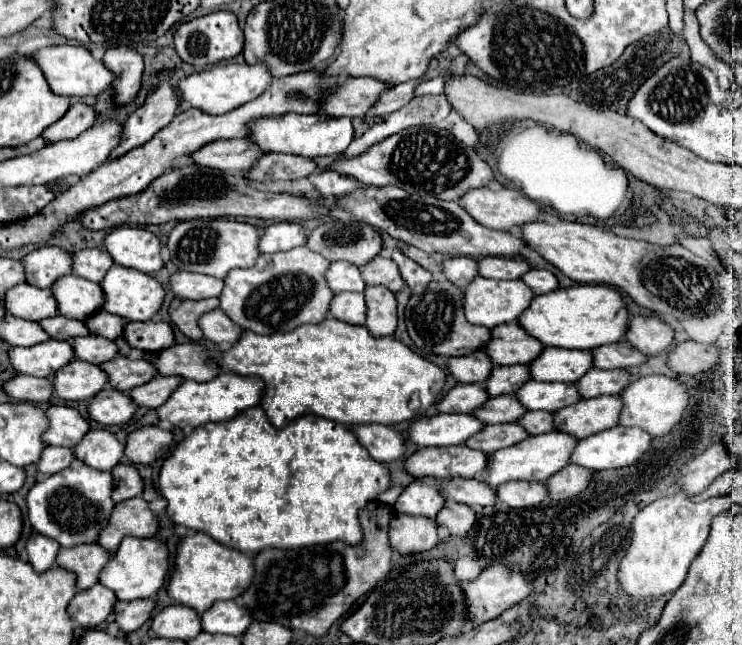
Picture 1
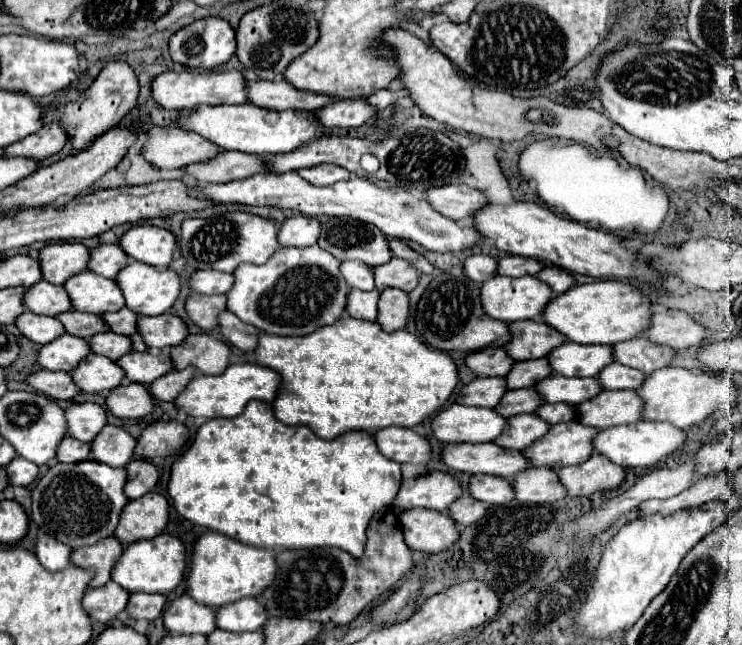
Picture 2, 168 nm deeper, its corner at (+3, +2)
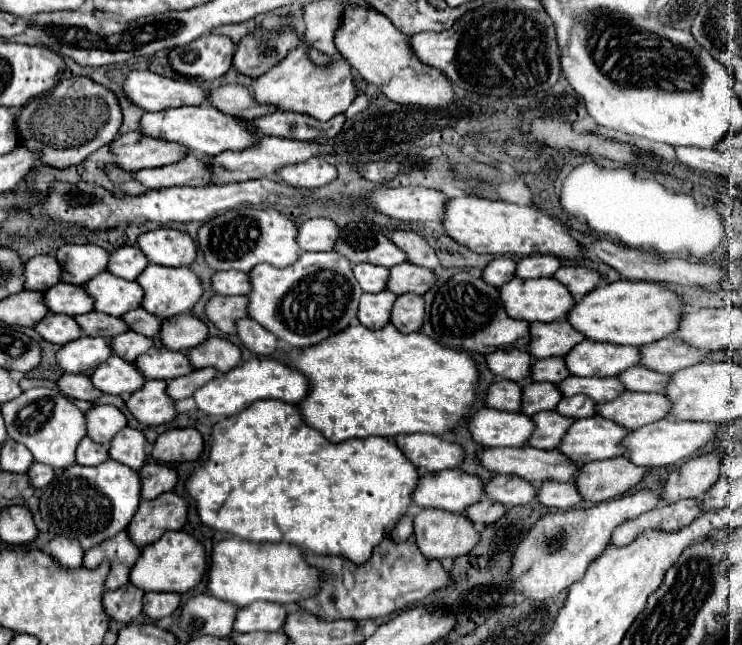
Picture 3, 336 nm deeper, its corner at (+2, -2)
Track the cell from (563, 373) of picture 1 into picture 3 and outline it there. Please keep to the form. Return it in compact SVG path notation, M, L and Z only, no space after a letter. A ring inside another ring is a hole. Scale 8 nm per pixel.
M584 340L576 344L566 356L566 368L572 376L618 376L626 368L638 364L640 350L636 346L616 346L616 344L602 344ZM578 372L592 372L592 374L578 374Z

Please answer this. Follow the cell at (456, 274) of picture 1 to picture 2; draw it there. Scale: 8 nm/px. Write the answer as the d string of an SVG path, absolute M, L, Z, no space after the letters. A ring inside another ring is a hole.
M477 254L465 260L465 274L477 282L483 284L489 278L493 278L497 274L497 258L493 256L485 256L485 254Z

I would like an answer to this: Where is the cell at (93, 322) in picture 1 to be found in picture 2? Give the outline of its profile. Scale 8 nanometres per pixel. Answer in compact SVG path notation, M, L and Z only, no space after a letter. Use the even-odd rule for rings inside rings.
M121 308L119 312L107 312L107 314L103 314L103 320L111 326L111 330L115 334L131 336L137 332L137 314L133 310Z

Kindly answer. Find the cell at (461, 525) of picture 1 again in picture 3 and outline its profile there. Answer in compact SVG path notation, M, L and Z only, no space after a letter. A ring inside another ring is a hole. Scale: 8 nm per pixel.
M484 498L484 500L472 504L472 506L468 506L464 510L464 514L474 524L490 524L490 522L496 522L500 516L504 516L504 512L506 512L504 506L500 506L498 502L488 500L488 498Z

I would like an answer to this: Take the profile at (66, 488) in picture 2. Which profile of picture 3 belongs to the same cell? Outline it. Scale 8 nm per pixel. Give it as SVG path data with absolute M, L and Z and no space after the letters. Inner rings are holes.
M106 460L98 466L70 466L64 468L44 490L40 502L48 508L50 514L50 534L76 538L82 550L102 544L108 538L114 538L118 532L126 530L128 522L138 510L140 504L140 480L134 470L128 466Z

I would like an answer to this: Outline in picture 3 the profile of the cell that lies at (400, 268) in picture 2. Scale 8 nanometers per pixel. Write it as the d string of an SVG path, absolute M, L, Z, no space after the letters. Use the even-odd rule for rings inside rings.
M402 262L394 268L390 268L390 276L388 276L388 284L386 288L394 294L424 294L430 286L434 284L434 272L410 264L410 262Z

